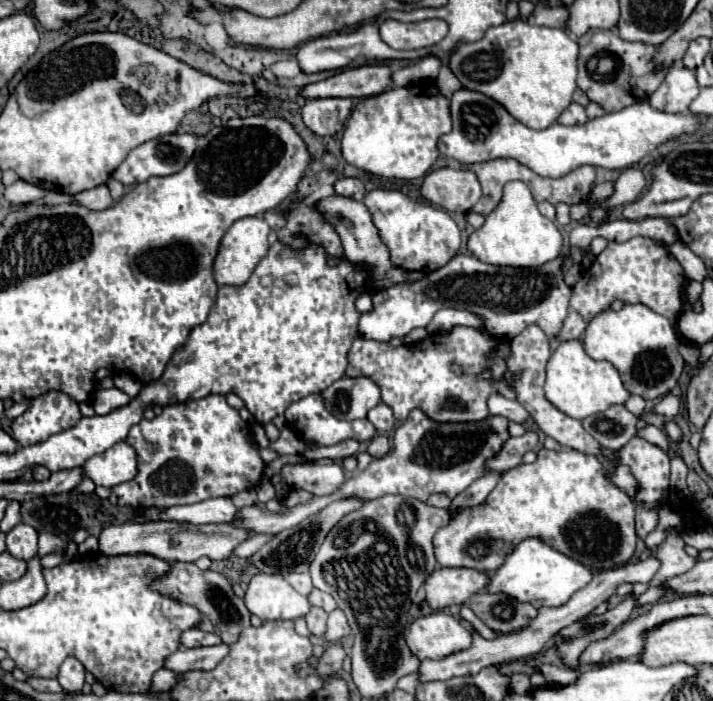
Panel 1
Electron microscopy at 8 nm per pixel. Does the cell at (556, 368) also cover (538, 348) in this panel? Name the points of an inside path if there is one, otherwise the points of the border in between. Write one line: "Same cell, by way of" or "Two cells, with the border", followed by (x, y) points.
Two cells, with the border (553, 348), (550, 359), (546, 364), (546, 381), (543, 387), (546, 400), (558, 408), (560, 412), (566, 414), (566, 416), (582, 421)

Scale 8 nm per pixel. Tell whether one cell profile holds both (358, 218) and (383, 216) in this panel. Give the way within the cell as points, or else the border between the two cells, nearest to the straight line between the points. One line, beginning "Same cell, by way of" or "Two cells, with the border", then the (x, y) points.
Two cells, with the border (363, 201), (364, 206), (366, 206), (371, 214), (373, 225), (378, 230), (380, 240), (388, 247), (390, 260), (396, 266), (402, 268)

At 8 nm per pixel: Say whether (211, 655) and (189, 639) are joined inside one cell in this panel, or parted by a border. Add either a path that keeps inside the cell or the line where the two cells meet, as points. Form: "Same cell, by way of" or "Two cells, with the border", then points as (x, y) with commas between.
Two cells, with the border (181, 647), (184, 647), (185, 649), (199, 648), (200, 646), (217, 646), (221, 643)

